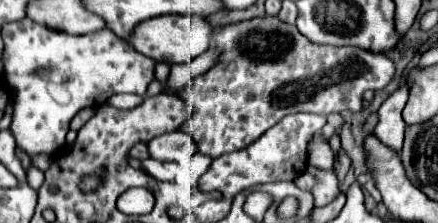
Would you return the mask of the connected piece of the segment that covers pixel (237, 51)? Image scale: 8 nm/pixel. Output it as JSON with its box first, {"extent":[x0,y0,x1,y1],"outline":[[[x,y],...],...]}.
{"extent":[178,17,396,159],"outline":[[[278,17],[250,19],[220,27],[214,35],[214,45],[222,49],[216,65],[210,71],[196,75],[190,85],[178,91],[180,97],[194,107],[194,115],[186,121],[186,125],[182,125],[182,131],[196,141],[198,153],[210,155],[212,159],[220,157],[222,153],[248,147],[266,129],[290,113],[328,115],[346,109],[360,111],[364,91],[384,89],[394,79],[396,71],[394,63],[385,54],[358,51],[356,47],[326,47],[310,43],[296,27],[286,27],[286,23],[282,23]]]}

